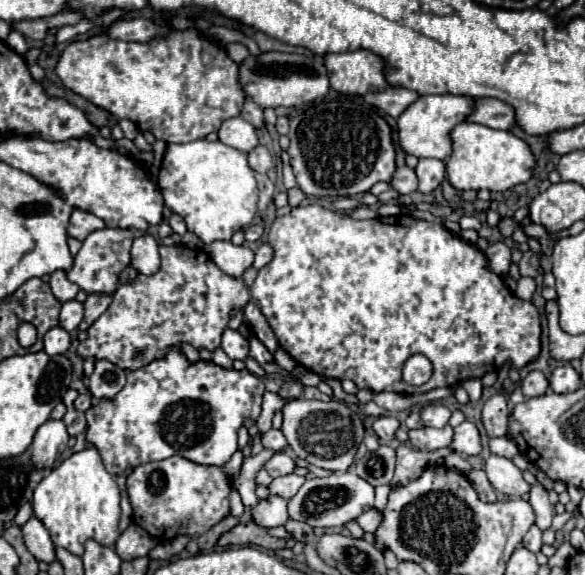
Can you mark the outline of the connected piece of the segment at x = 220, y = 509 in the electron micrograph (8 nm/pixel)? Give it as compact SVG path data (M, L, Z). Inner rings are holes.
M182 456L136 466L126 478L126 490L132 504L132 520L156 540L176 536L198 538L230 514L230 476L220 466L202 466Z

